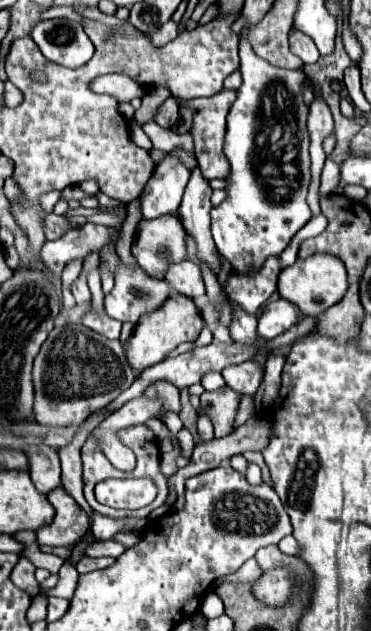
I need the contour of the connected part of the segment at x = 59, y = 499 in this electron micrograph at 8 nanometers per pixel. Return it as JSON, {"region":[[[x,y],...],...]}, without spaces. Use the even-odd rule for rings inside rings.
{"region":[[[54,489],[48,499],[56,509],[52,525],[38,529],[36,537],[40,545],[74,545],[90,527],[86,511],[62,489]]]}

